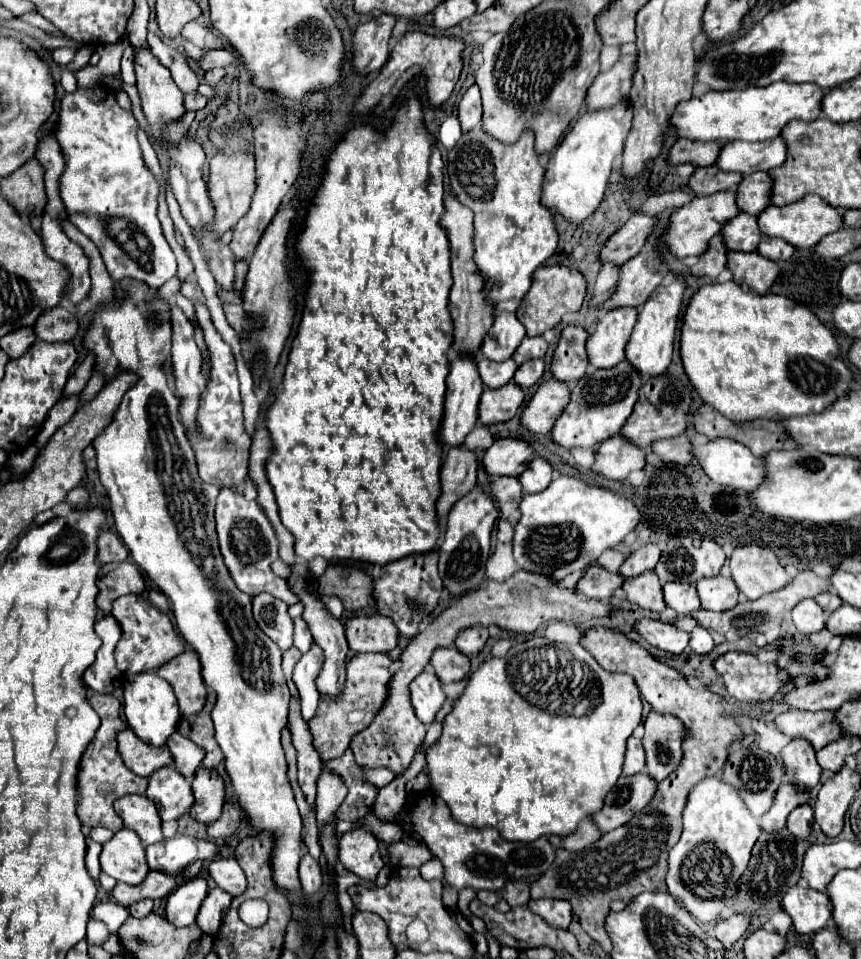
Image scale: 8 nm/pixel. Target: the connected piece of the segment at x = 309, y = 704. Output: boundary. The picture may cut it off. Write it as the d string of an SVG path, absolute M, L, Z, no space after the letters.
M311 645L311 649L299 657L293 669L293 683L297 685L301 695L301 715L305 721L309 721L315 715L319 703L319 693L313 681L319 675L321 661L323 661L323 651L319 649L319 645Z

